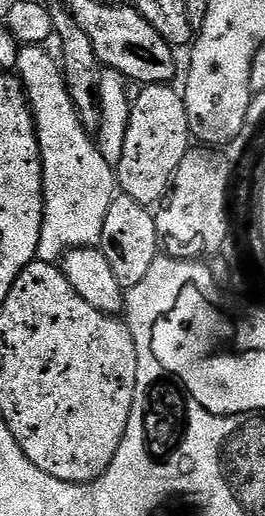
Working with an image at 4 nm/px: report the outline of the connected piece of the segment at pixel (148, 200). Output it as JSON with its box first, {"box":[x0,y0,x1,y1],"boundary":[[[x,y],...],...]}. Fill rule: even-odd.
{"box":[117,83,193,205],"boundary":[[[165,83],[140,86],[139,96],[135,95],[131,104],[124,153],[117,164],[117,187],[122,194],[144,205],[152,205],[160,198],[159,203],[168,194],[181,159],[193,146],[185,101],[173,88]]]}

